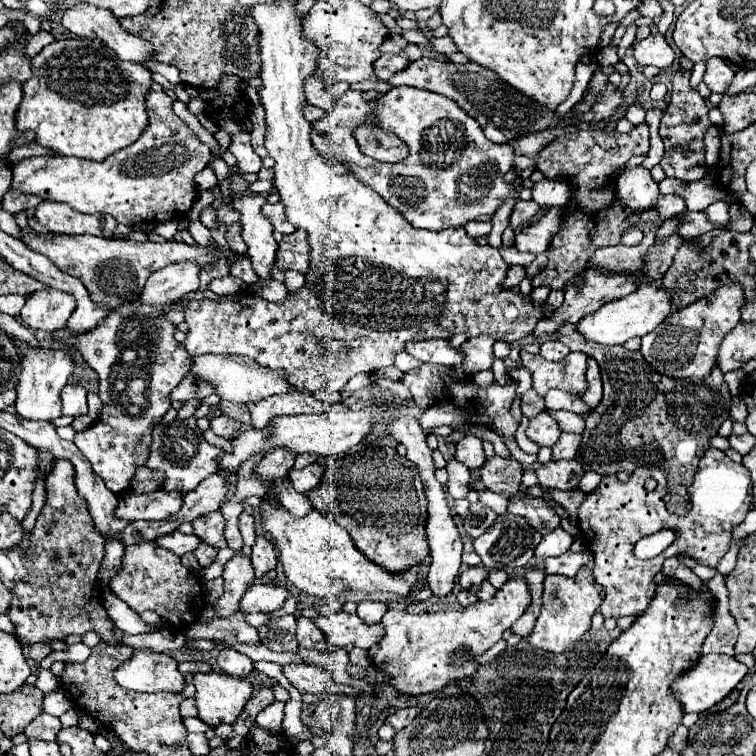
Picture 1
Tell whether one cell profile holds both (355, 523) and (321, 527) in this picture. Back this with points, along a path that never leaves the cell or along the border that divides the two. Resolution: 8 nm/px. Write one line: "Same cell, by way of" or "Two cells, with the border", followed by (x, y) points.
Two cells, with the border (313, 509), (322, 512), (326, 517), (331, 518), (331, 520), (337, 522), (339, 526), (342, 526), (349, 532), (354, 545), (360, 551)

